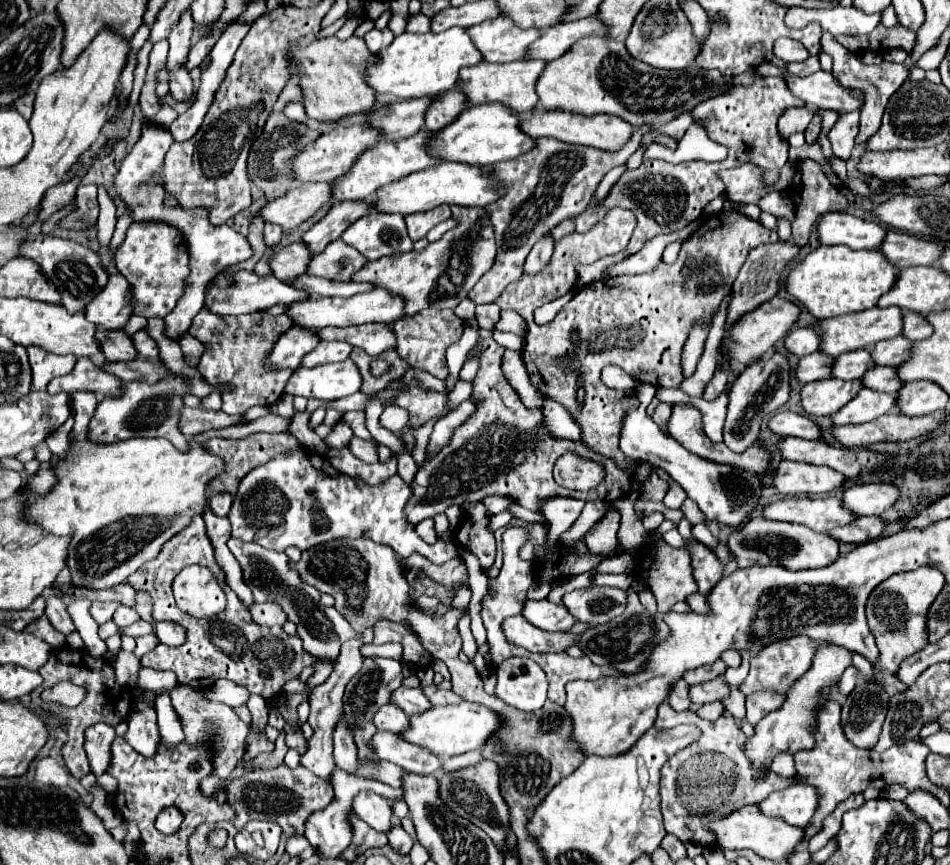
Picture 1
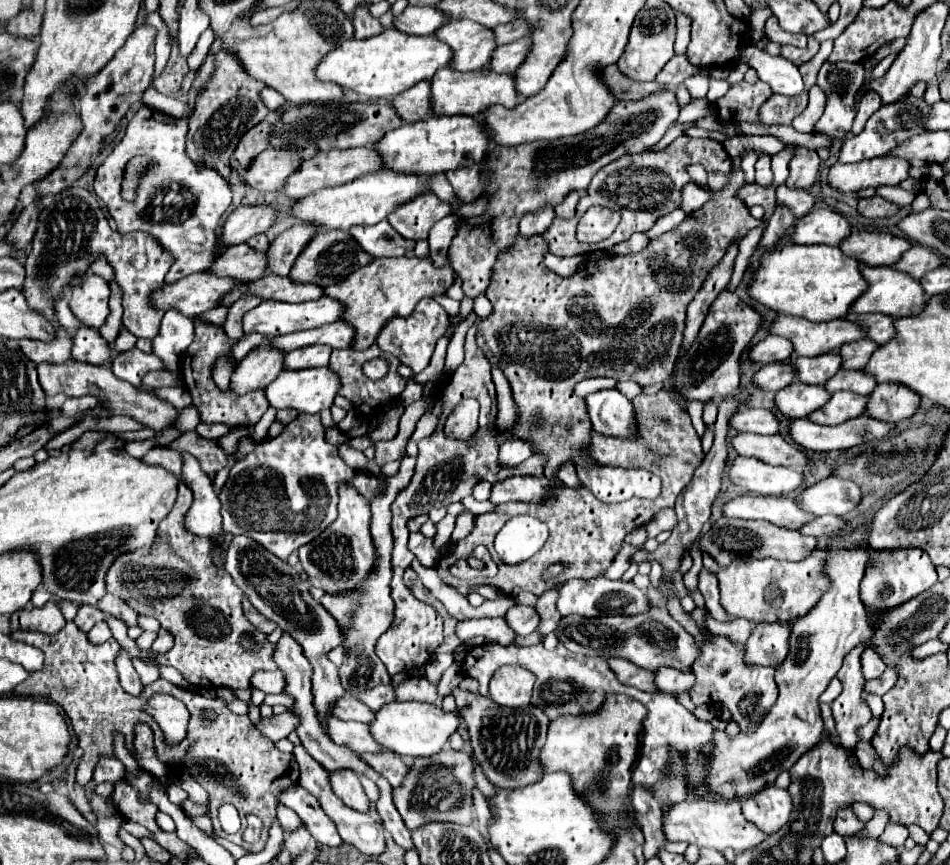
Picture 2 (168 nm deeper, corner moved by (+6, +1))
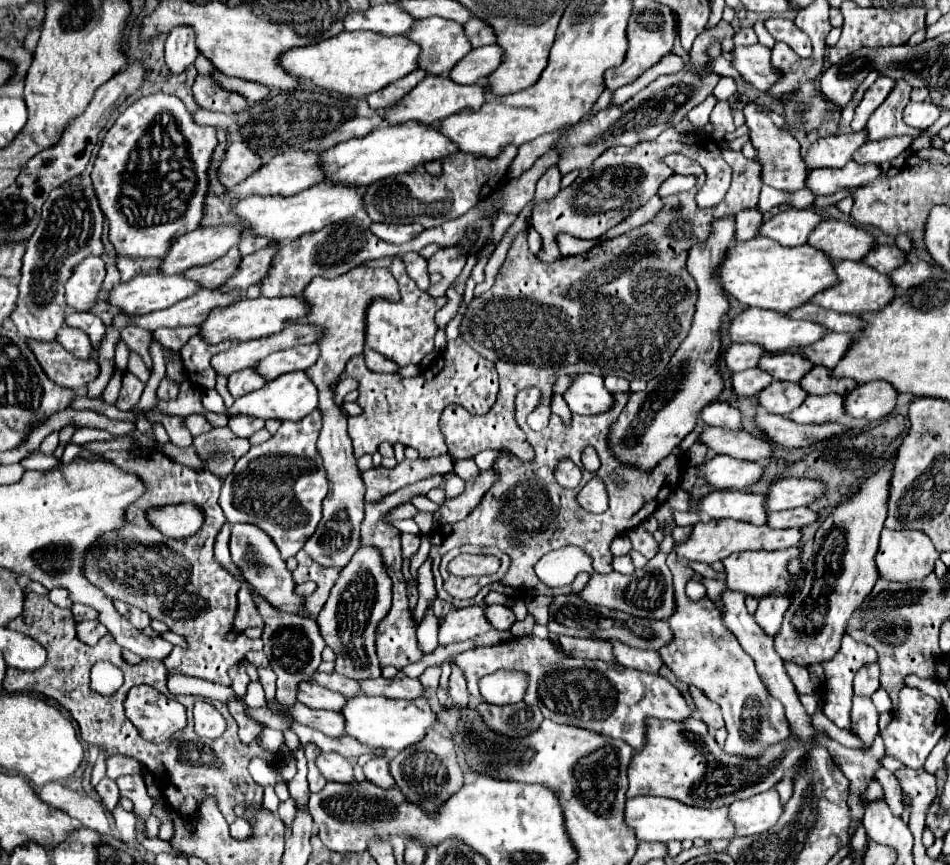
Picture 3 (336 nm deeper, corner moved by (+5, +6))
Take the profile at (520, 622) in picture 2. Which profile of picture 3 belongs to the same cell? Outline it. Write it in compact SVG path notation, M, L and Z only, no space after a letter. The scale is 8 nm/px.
M485 605L485 613L487 613L487 619L491 621L491 625L499 631L509 631L513 627L513 623L517 621L515 613L507 605Z

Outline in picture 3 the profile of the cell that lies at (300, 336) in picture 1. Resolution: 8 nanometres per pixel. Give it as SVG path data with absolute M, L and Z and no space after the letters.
M249 367L249 369L243 369L239 373L231 373L227 387L229 387L229 393L233 397L241 397L243 393L257 391L263 385L267 385L267 379L261 377L261 373L255 371L255 367Z

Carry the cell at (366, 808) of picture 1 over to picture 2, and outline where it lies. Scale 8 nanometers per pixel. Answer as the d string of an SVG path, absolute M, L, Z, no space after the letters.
M332 770L328 774L330 778L330 786L334 790L334 794L350 808L358 810L358 812L368 812L370 808L370 800L358 780L358 774L352 770Z

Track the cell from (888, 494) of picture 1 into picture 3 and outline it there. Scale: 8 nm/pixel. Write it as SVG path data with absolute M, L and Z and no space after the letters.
M779 479L771 485L767 505L771 511L807 507L827 495L827 485L821 479Z

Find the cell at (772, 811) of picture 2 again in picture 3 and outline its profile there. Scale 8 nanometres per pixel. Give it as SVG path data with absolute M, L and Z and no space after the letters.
M767 789L749 799L735 801L729 805L729 813L737 835L757 835L771 829L779 821L783 803L775 789Z

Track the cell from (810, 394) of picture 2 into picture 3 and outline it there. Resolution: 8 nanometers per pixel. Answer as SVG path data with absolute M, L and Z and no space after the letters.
M773 381L763 393L759 393L759 403L769 413L789 415L807 399L807 391L799 383Z

